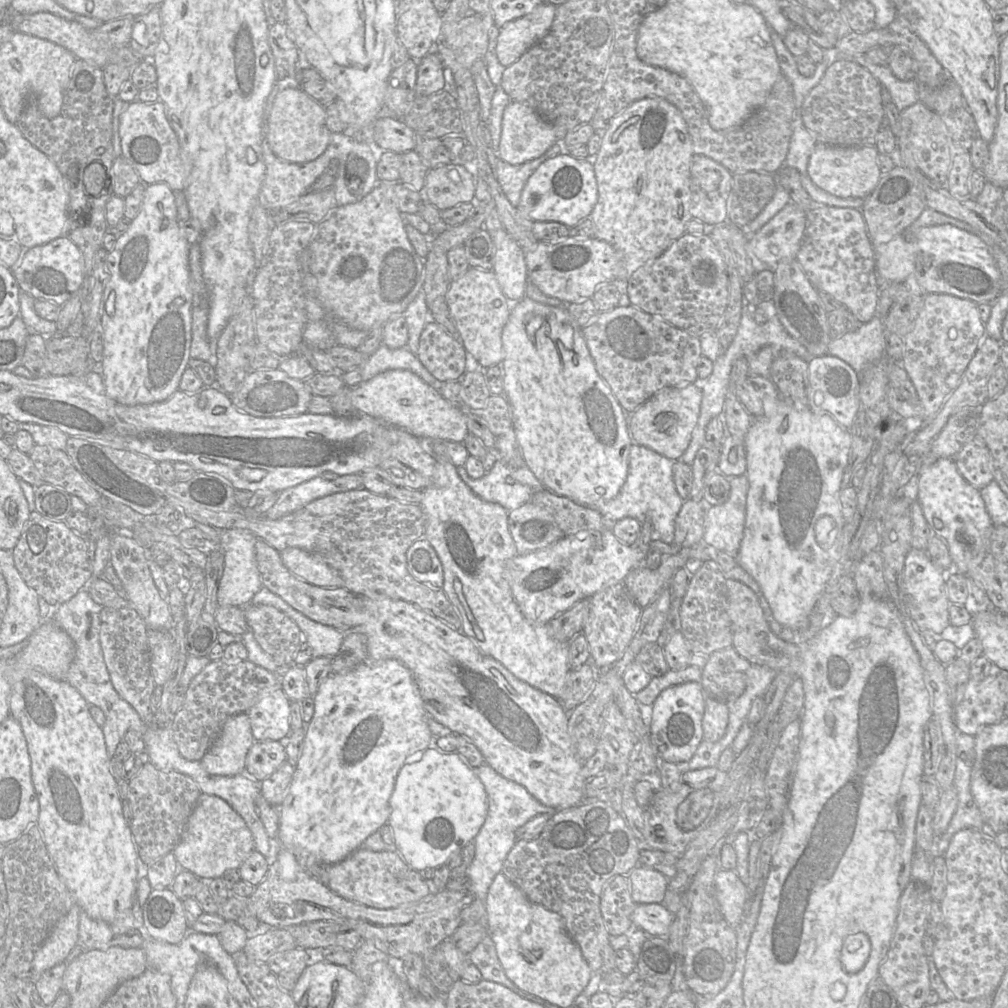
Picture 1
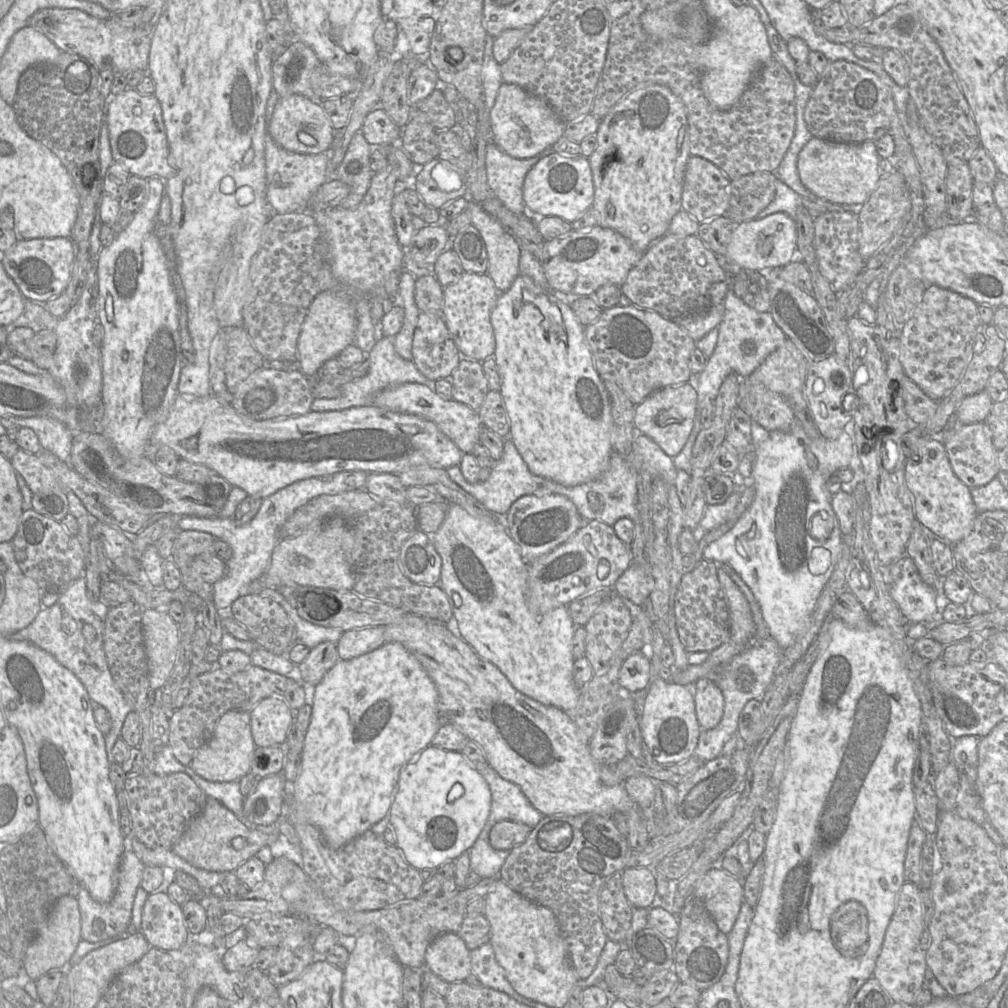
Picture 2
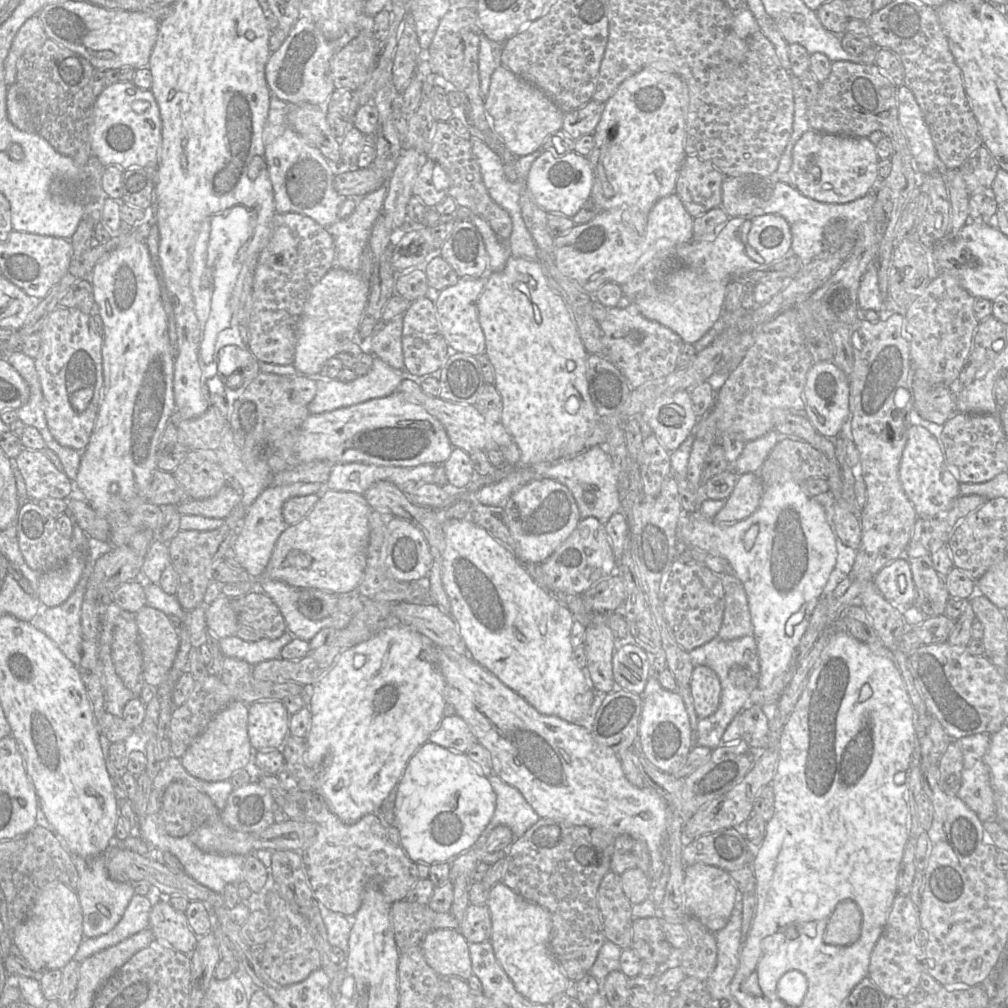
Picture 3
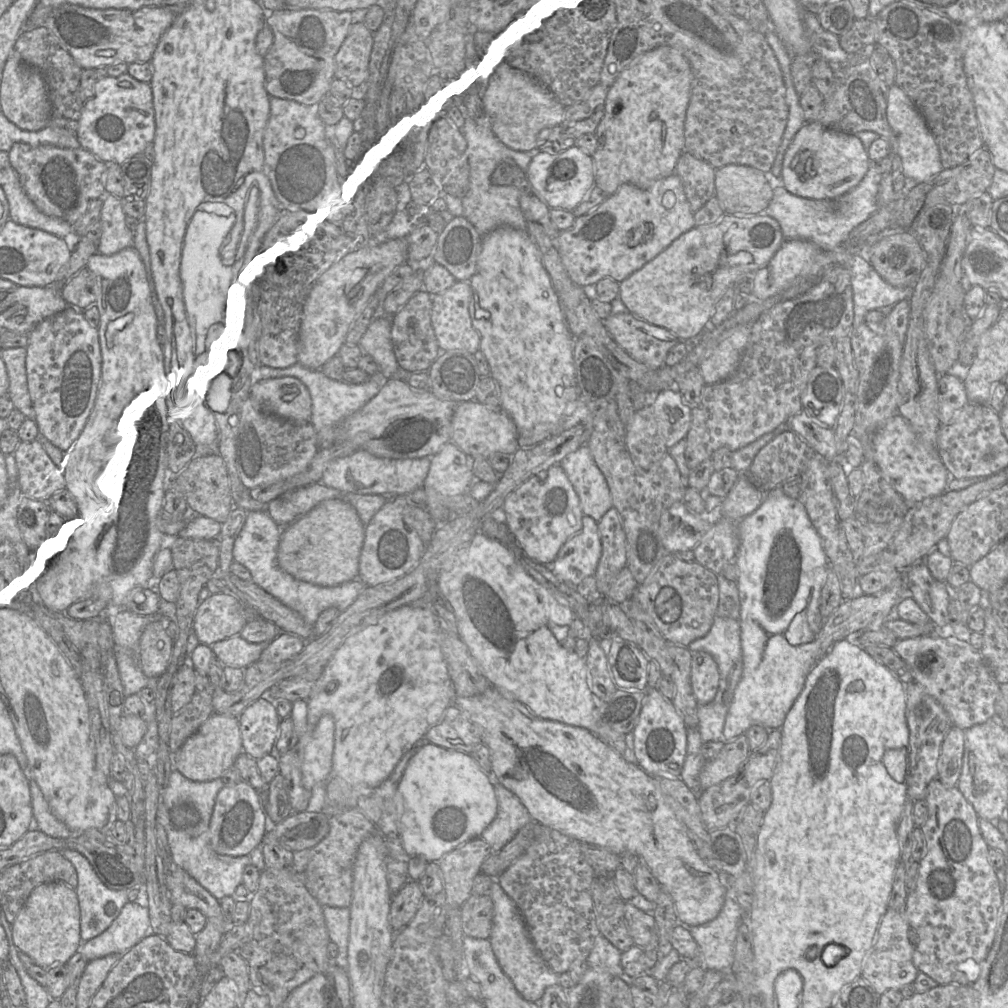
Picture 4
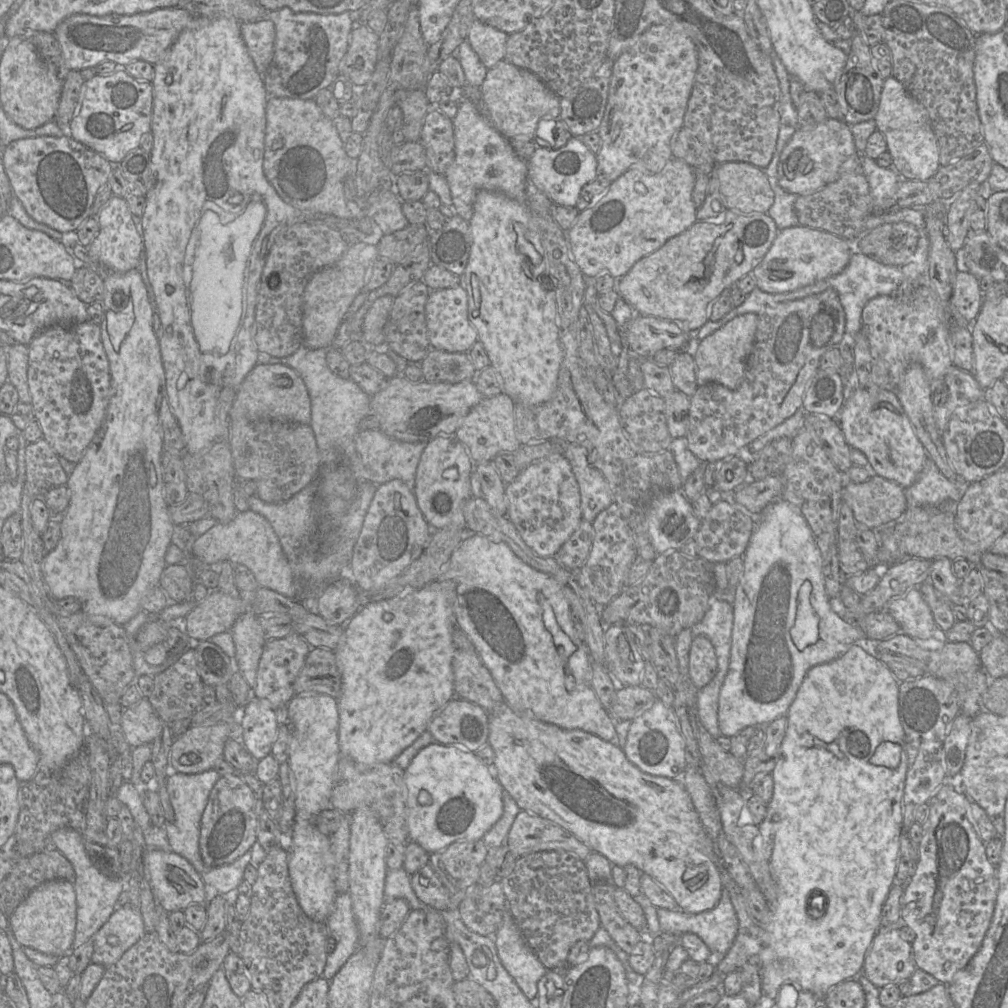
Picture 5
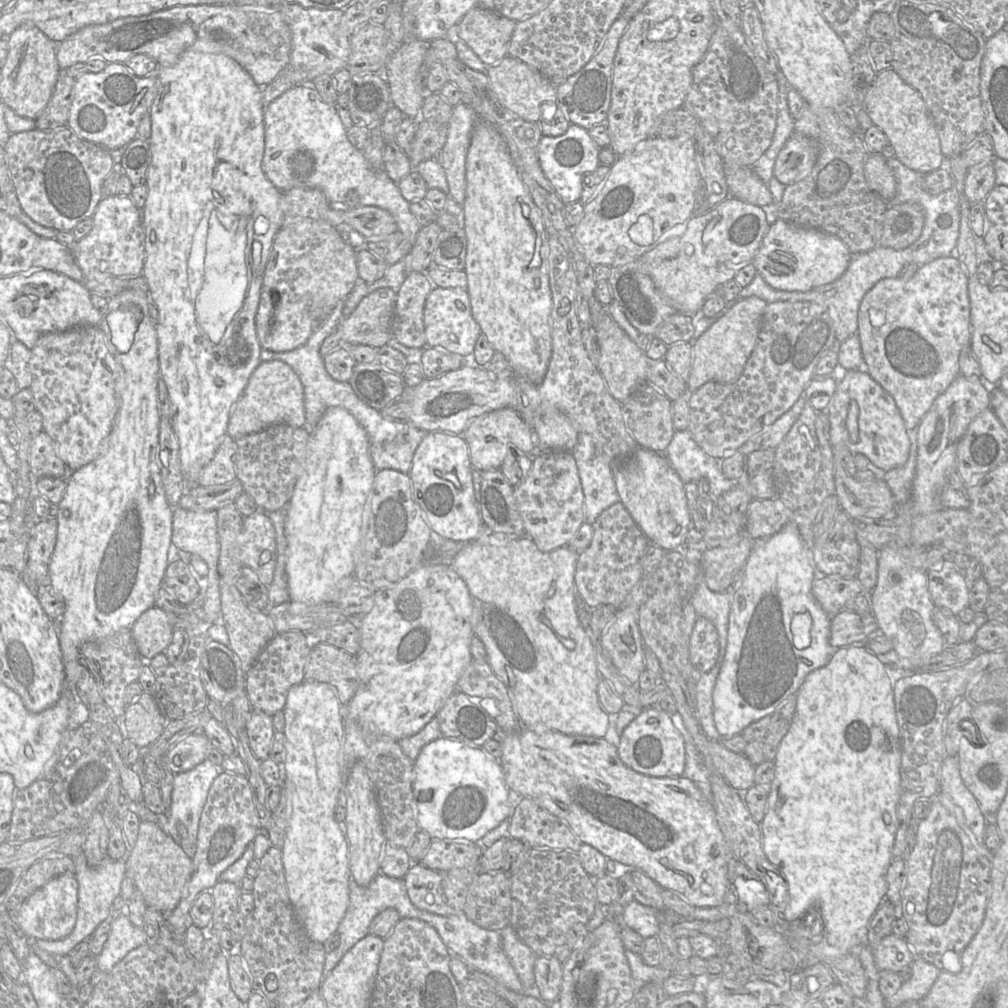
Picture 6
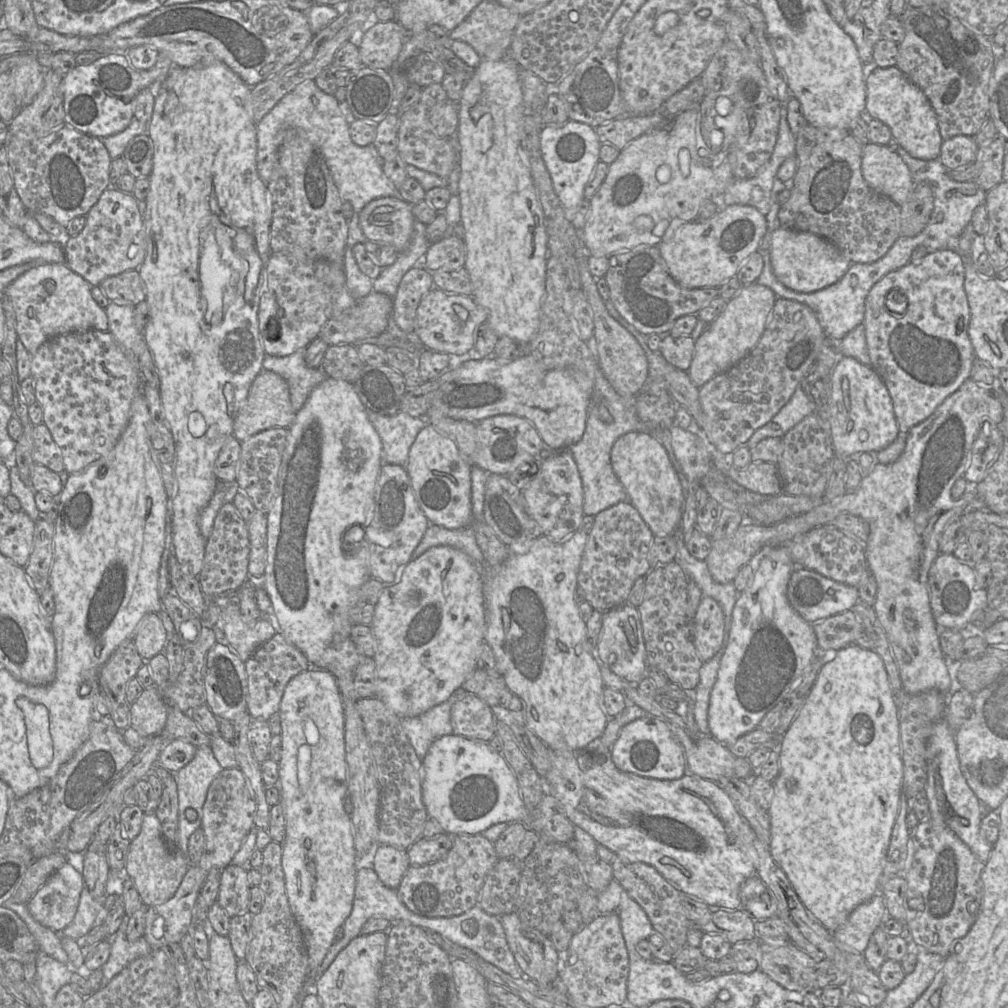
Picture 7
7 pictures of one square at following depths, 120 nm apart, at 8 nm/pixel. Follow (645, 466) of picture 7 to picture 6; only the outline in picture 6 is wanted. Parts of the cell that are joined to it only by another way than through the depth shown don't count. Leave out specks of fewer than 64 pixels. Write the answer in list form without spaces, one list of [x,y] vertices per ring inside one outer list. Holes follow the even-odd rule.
[[[638,447],[622,462],[614,464],[613,476],[620,501],[650,543],[667,552],[677,550],[692,526],[685,483],[663,453]]]

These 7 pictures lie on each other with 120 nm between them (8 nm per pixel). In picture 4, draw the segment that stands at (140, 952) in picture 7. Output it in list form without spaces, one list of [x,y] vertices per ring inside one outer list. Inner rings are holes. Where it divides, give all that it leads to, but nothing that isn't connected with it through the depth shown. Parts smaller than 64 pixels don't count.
[[[128,901],[111,925],[97,937],[83,942],[78,951],[88,962],[109,954],[123,955],[149,932],[148,908]]]

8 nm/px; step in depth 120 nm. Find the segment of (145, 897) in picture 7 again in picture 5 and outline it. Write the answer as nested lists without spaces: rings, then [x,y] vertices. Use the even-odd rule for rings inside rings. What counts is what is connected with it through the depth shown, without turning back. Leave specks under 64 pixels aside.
[[[146,847],[144,866],[150,873],[154,897],[166,912],[184,911],[191,904],[208,904],[212,892],[193,865],[184,857],[174,852],[147,849]]]

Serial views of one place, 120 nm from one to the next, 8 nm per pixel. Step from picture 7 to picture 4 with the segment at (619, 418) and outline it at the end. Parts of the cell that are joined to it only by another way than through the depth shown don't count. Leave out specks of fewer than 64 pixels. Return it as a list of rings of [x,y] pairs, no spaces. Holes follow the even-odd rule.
[[[586,445],[566,455],[560,463],[586,516],[598,522],[613,507],[607,481]]]

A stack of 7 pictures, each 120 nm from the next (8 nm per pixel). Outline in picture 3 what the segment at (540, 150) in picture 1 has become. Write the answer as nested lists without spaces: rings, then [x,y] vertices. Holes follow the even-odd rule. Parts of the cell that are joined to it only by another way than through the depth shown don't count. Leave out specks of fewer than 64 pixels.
[[[502,64],[496,67],[491,76],[484,108],[494,131],[516,157],[533,153],[550,134],[562,130],[564,113],[552,99]]]

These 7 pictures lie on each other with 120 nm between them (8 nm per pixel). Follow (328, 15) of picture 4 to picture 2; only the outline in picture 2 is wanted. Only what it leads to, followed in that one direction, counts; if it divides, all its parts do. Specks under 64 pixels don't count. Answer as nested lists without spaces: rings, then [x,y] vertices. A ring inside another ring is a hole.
[[[300,40],[292,41],[272,63],[272,86],[280,98],[300,94],[323,106],[313,91],[312,72],[321,63],[311,47]]]

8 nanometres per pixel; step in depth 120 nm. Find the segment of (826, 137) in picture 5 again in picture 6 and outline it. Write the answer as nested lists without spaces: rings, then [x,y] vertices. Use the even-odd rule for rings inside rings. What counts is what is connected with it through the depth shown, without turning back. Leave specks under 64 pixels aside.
[[[794,131],[776,158],[775,178],[784,186],[804,179],[811,172],[817,155],[817,142]]]

